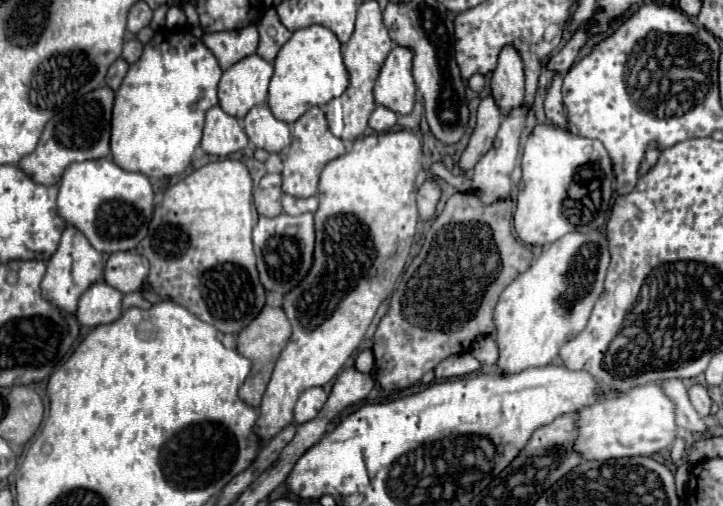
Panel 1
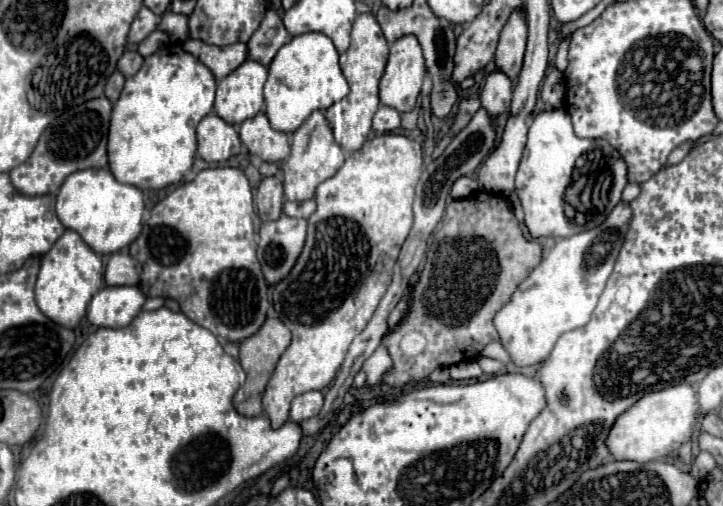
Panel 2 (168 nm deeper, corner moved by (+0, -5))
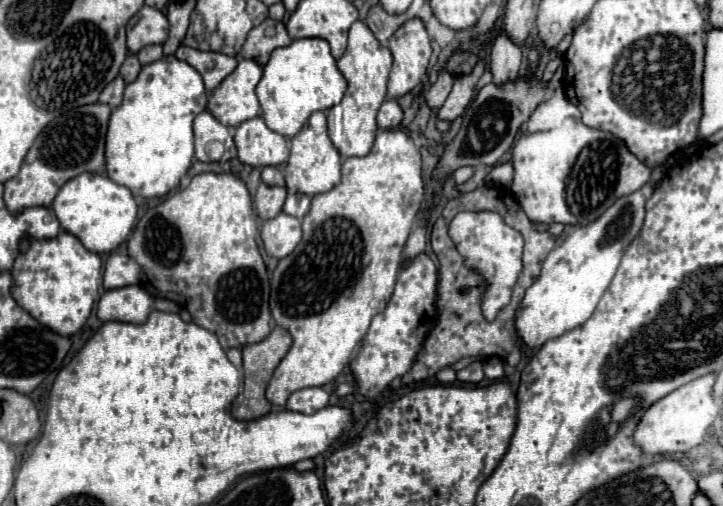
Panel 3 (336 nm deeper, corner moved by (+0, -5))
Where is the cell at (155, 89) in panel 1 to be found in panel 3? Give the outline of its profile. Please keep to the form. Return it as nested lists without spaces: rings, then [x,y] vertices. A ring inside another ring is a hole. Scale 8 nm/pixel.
[[[176,56],[142,66],[140,76],[126,86],[122,104],[112,110],[106,134],[106,172],[134,196],[156,198],[172,192],[188,172],[194,156],[192,120],[206,110],[208,94],[202,76]]]

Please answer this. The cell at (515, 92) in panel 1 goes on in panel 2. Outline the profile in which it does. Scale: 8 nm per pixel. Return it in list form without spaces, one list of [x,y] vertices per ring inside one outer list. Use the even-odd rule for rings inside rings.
[[[514,12],[504,26],[496,50],[496,68],[504,72],[510,80],[516,80],[524,62],[526,50],[526,14]]]

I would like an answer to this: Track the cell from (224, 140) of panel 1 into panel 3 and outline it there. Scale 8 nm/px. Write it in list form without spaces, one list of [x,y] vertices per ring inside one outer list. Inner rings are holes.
[[[200,112],[194,118],[194,140],[196,140],[196,158],[200,162],[236,158],[236,146],[232,142],[230,130],[224,124],[220,124],[210,112]],[[216,144],[222,146],[220,156],[212,156],[212,148]]]

